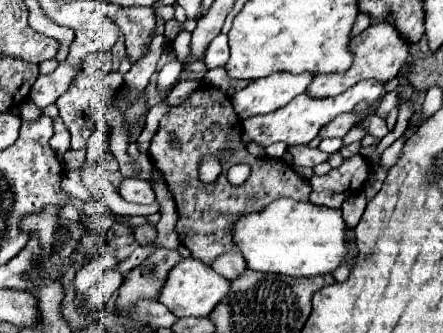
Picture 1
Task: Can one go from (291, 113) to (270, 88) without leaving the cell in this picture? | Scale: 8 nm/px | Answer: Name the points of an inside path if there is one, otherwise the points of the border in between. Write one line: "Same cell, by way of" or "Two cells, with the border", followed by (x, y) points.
Two cells, with the border (241, 121), (253, 118), (254, 116), (275, 112), (278, 108), (283, 108), (296, 96), (306, 91)

